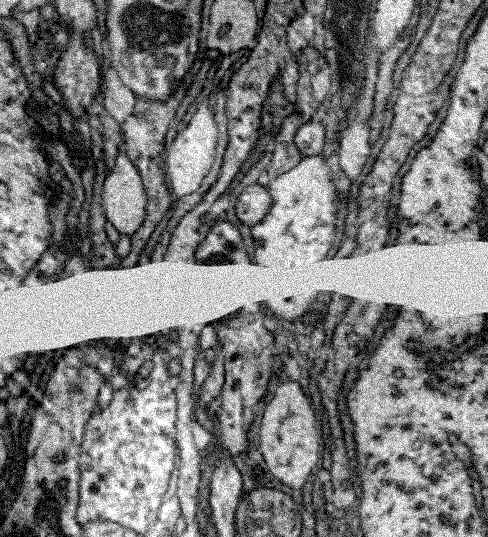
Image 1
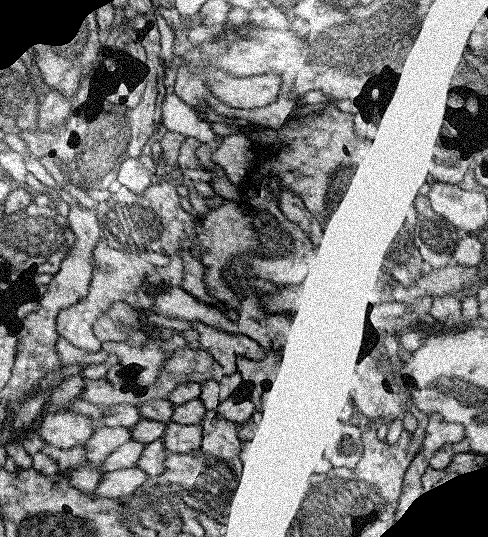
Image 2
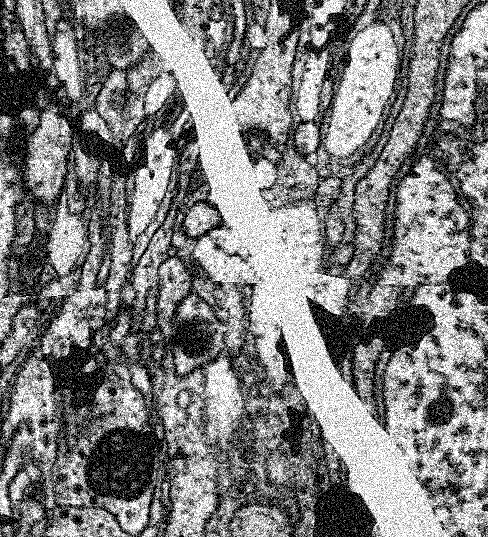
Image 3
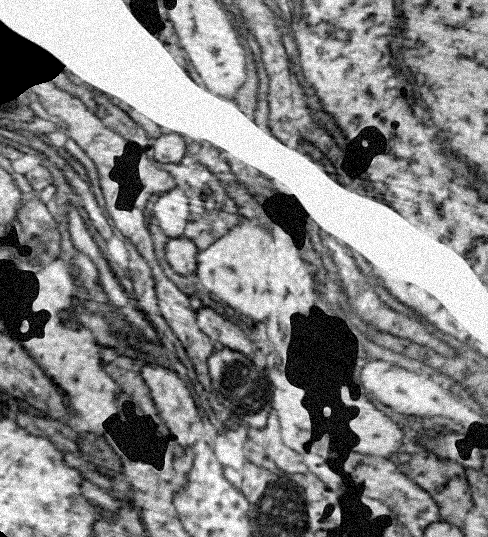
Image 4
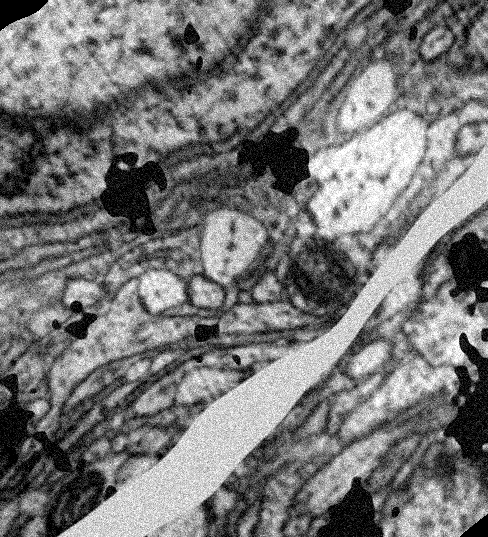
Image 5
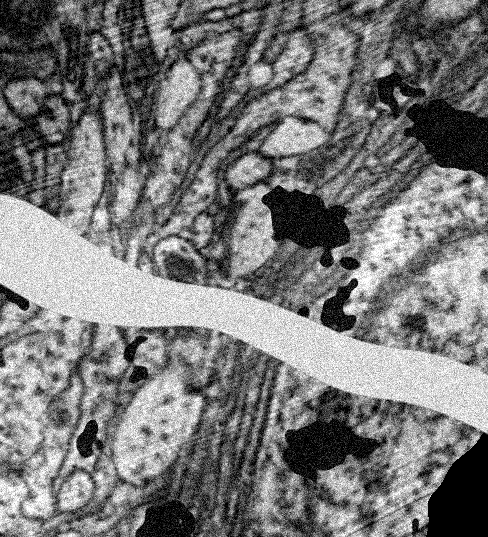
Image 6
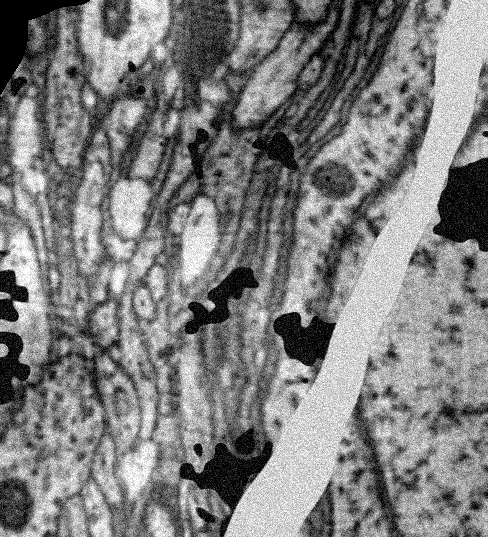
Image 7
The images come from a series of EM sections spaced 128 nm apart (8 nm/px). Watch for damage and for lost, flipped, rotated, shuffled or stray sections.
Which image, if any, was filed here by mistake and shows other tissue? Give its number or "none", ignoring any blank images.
2

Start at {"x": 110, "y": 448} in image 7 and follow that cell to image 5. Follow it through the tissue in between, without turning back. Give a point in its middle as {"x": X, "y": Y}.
{"x": 472, "y": 137}

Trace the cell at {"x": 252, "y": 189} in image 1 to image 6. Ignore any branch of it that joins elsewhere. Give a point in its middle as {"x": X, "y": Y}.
{"x": 246, "y": 172}

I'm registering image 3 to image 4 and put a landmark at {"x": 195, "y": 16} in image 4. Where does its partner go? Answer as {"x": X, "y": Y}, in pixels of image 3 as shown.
{"x": 368, "y": 50}

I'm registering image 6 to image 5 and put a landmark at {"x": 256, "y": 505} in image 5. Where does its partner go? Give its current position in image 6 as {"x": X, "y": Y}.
{"x": 130, "y": 72}

